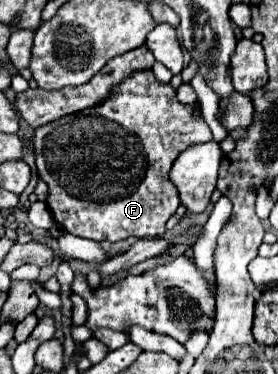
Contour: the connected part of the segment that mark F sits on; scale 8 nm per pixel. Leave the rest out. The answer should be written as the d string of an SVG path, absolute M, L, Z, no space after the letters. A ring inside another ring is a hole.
M135 72L129 80L125 80L123 84L119 84L113 94L109 96L109 100L105 100L105 104L99 104L97 108L87 108L79 114L69 114L65 118L59 118L55 122L43 124L35 130L33 136L33 146L35 146L35 160L37 160L37 170L41 180L47 182L49 186L49 198L47 198L47 206L53 214L55 224L63 226L69 234L79 236L79 238L89 238L89 240L97 240L97 242L119 242L125 240L129 236L163 236L165 234L165 224L167 220L175 214L175 210L179 208L179 194L177 188L169 182L169 168L171 164L177 160L177 156L189 148L189 144L201 144L201 142L209 142L211 140L211 130L205 124L205 120L201 116L195 114L193 106L183 106L177 102L175 90L169 84L159 84L153 76L153 72Z

